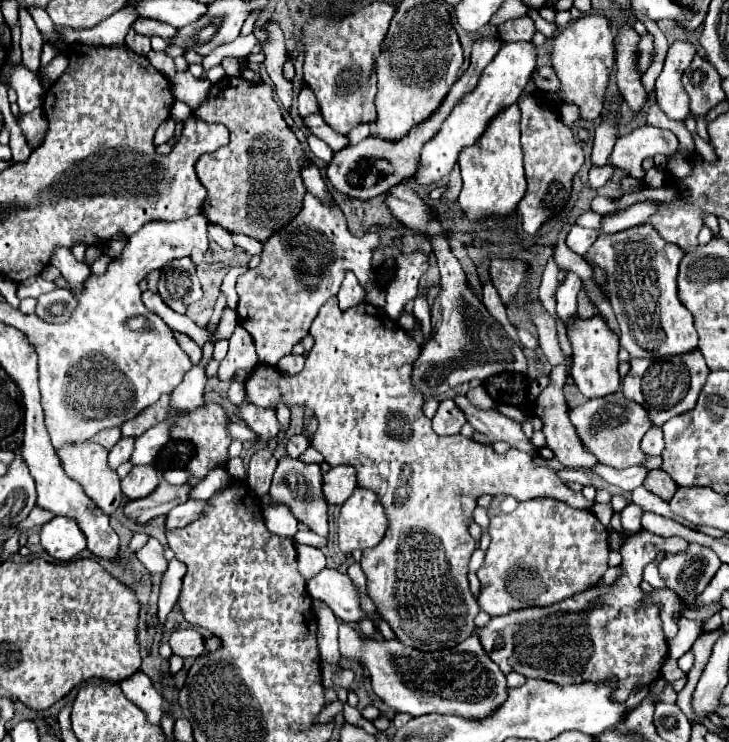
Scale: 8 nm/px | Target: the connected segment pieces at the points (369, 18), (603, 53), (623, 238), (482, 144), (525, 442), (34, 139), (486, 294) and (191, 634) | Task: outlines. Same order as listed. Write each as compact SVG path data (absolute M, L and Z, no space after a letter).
M371 2L341 18L337 18L333 8L327 6L319 16L313 16L303 24L301 42L305 52L305 84L315 92L325 122L343 136L359 124L375 124L377 120L375 62L381 54L393 14L395 6L389 2Z
M585 14L581 20L571 22L555 40L553 40L553 50L551 50L551 66L555 74L561 80L565 100L575 102L581 108L581 120L595 120L603 112L603 100L605 100L605 86L607 78L613 70L615 56L613 56L613 26L611 20L605 14Z
M641 224L633 226L627 230L621 230L613 236L599 236L595 244L589 248L585 254L585 260L605 272L605 296L609 298L613 312L619 322L621 330L621 348L625 348L631 358L647 358L651 356L673 356L673 354L683 354L689 350L697 348L697 332L693 328L693 316L691 312L683 306L677 294L677 272L679 272L679 262L685 256L685 250L681 246L667 242L657 228L651 224Z
M517 104L503 108L497 116L491 118L477 142L461 150L459 166L463 176L463 190L459 194L459 204L467 216L507 216L517 208L527 188L523 172L523 152L519 142L519 118L521 114Z
M455 396L455 402L459 408L463 408L469 424L481 432L483 436L487 436L489 442L497 442L497 440L503 440L507 442L511 448L517 448L525 454L529 454L533 458L533 462L541 464L541 456L539 456L539 448L531 444L531 440L523 434L521 426L517 422L513 422L511 418L503 416L501 412L497 410L489 410L489 412L483 412L483 410L477 410L475 406L471 406L467 402L465 396Z
M42 107L35 108L35 110L29 112L29 114L19 116L19 118L17 118L17 124L19 124L19 128L23 130L23 134L25 134L27 144L29 144L31 150L37 148L37 146L45 140L49 122Z
M483 282L481 286L483 286L483 304L487 306L487 310L489 310L491 314L497 314L497 322L501 322L503 328L507 330L507 334L509 334L513 340L517 340L517 330L515 330L515 326L509 324L507 314L505 314L505 306L503 306L503 302L501 302L501 298L499 298L499 294L497 294L493 282Z
M177 628L169 638L169 646L173 654L179 654L183 658L199 658L205 654L205 638L195 628L187 628L187 630Z

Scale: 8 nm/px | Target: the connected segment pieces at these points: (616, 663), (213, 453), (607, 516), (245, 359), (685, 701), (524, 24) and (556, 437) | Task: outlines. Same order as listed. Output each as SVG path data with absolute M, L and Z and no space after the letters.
M639 530L637 534L625 538L619 550L623 556L621 562L623 574L613 586L593 586L549 608L521 608L505 616L491 618L491 622L479 632L479 640L485 652L491 656L491 660L497 662L497 666L505 674L515 670L527 678L541 678L557 684L573 684L581 680L605 680L609 676L617 676L619 688L615 692L615 700L625 700L625 696L629 696L629 692L637 684L649 686L659 676L661 664L667 658L667 640L661 632L661 620L657 616L657 608L645 608L645 612L637 608L637 600L641 600L643 596L643 592L639 590L643 566L651 562L659 550L682 552L687 545L687 541L678 536L663 538L653 532Z
M207 404L203 410L197 410L193 414L185 414L181 416L181 420L173 426L171 436L173 438L183 438L183 440L191 440L197 448L197 456L193 456L193 460L189 462L187 470L195 476L195 478L205 478L207 472L215 466L215 464L225 464L227 462L227 448L231 444L229 432L225 430L225 424L229 422L225 410L217 404Z
M593 504L593 514L605 524L605 526L609 526L609 520L611 520L611 514L613 514L613 508L611 508L611 504Z
M237 326L233 336L229 338L229 352L221 360L217 378L221 382L229 382L235 372L239 372L239 370L253 370L255 364L257 364L255 344L253 344L249 332L245 332L245 328Z
M689 674L689 680L687 680L685 688L677 694L677 706L687 714L687 718L690 721L699 720L699 717L695 716L694 712L691 712L691 706L689 706L689 696L691 696L697 680L699 680L699 674Z
M521 16L521 18L515 18L515 20L507 20L503 22L499 28L499 36L505 40L505 42L513 42L513 40L531 40L537 32L535 28L535 22L529 18L529 16Z
M559 364L551 370L551 382L549 386L537 396L537 416L543 420L543 432L545 432L545 438L547 438L547 446L553 450L553 454L557 456L557 460L567 466L567 468L585 468L585 470L591 470L593 466L599 464L599 460L583 446L581 438L577 436L573 424L569 422L569 416L567 416L567 402L565 402L565 396L561 392L561 386L565 384L567 380L567 364Z

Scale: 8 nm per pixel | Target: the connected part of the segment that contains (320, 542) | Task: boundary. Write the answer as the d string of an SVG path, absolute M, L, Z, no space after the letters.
M301 528L301 530L297 532L297 540L299 540L299 542L305 542L305 544L309 544L309 546L317 546L317 548L325 548L325 546L327 546L327 538L321 538L321 536L317 536L315 532L305 530L305 528Z

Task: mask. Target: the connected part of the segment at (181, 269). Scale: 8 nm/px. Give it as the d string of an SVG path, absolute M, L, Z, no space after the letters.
M181 258L173 260L173 264L167 264L163 270L165 276L161 276L159 296L171 310L185 314L187 306L203 296L199 278L195 274L195 264L191 258Z

